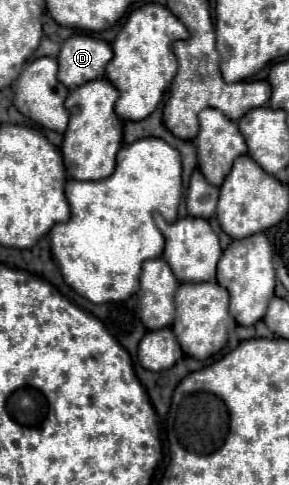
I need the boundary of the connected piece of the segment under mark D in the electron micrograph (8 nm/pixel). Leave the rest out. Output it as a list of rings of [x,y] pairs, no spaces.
[[[88,34],[68,38],[58,54],[58,78],[66,88],[82,86],[104,76],[104,68],[112,58],[108,42]]]

